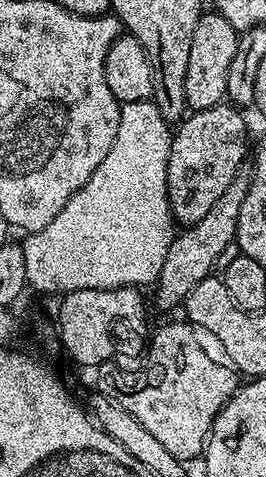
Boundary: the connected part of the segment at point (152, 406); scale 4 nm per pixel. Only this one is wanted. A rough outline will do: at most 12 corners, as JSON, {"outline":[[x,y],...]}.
{"outline":[[187,321],[155,328],[137,375],[100,379],[171,455],[199,460],[237,372]]}

